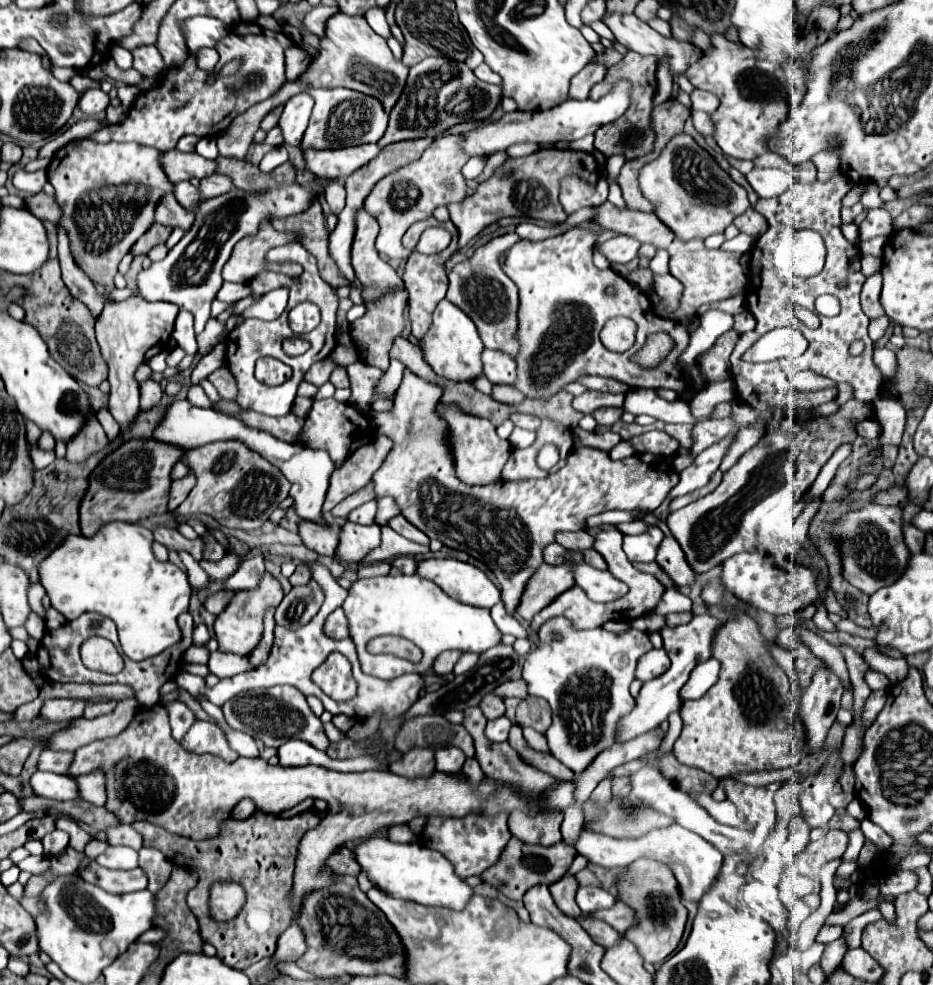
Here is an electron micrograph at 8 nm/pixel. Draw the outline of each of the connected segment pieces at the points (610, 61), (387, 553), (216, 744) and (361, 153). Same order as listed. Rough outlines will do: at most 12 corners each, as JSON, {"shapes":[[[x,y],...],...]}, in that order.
{"shapes":[[[606,48],[596,54],[594,62],[606,62],[614,66],[622,58],[614,48]],[[382,528],[382,544],[362,564],[392,560],[394,556],[426,554],[428,546],[416,544]],[[198,720],[182,738],[192,754],[214,754],[234,762],[222,730]],[[376,144],[302,150],[318,178],[346,178],[376,158]]]}

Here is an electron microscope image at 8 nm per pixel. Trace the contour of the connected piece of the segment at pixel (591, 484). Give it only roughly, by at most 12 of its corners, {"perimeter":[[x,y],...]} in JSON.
{"perimeter":[[406,368],[376,498],[482,560],[512,616],[556,532],[652,512],[680,476],[662,456],[580,446],[542,480],[454,478],[442,388]]}

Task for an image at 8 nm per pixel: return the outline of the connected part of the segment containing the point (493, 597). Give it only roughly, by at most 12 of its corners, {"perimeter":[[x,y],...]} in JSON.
{"perimeter":[[456,558],[420,560],[416,574],[462,604],[492,608],[500,590]]}

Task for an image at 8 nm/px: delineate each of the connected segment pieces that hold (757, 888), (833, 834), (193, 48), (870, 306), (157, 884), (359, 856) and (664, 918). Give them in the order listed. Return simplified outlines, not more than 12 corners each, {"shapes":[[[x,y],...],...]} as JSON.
{"shapes":[[[742,886],[746,906],[774,930],[786,928],[776,888]],[[828,830],[822,850],[814,858],[816,868],[842,858],[848,836]],[[194,16],[180,24],[192,54],[228,34],[224,22]],[[882,274],[866,278],[862,310],[870,320],[884,316]],[[140,848],[138,868],[148,890],[158,892],[170,878],[172,864],[160,850]],[[370,836],[360,870],[394,898],[462,910],[474,894],[440,852]],[[642,858],[620,882],[644,962],[680,944],[688,910],[668,866]]]}

